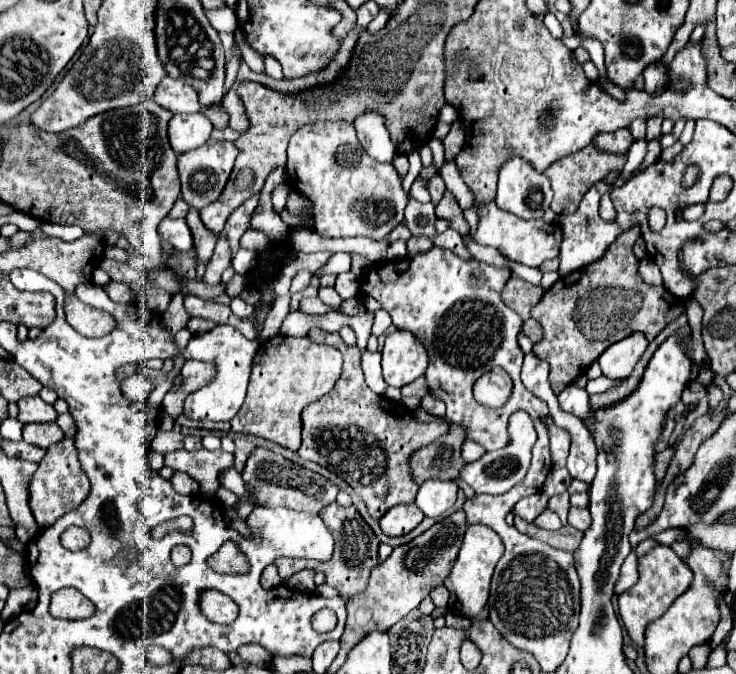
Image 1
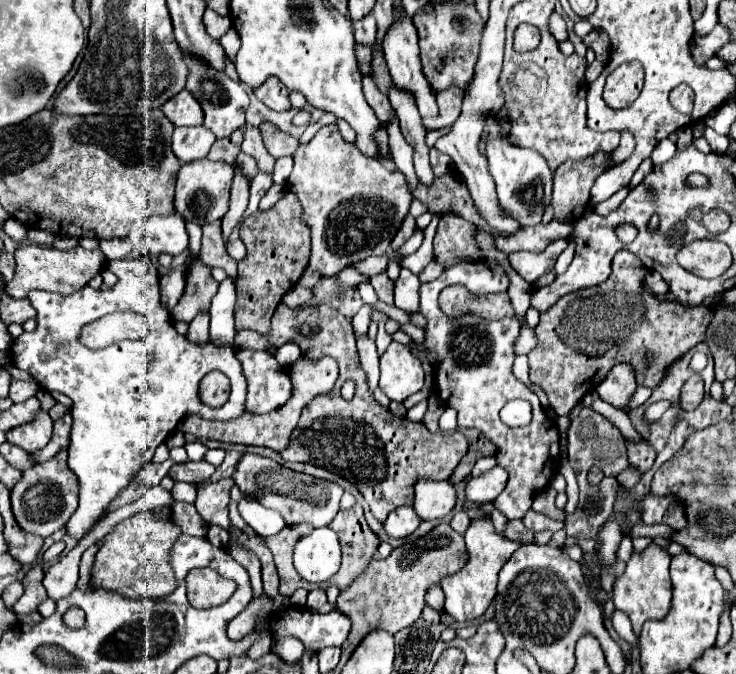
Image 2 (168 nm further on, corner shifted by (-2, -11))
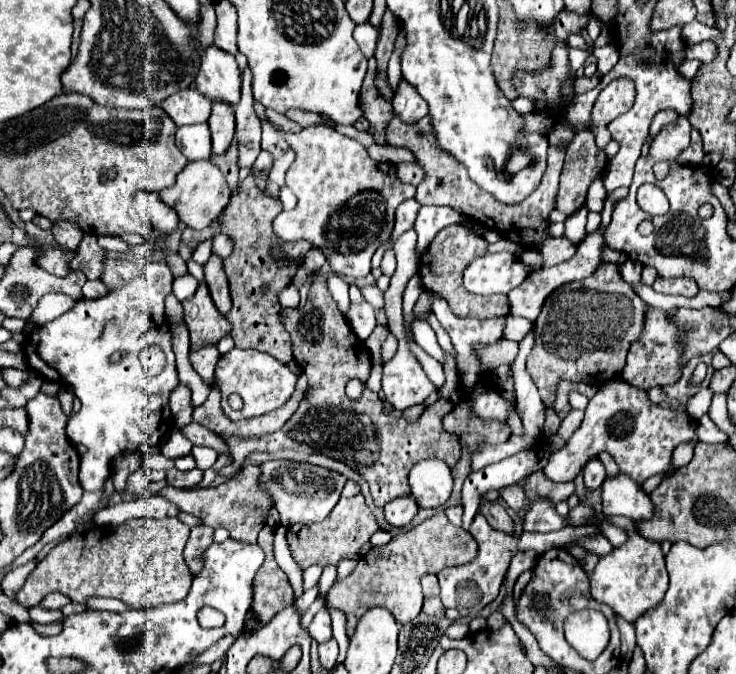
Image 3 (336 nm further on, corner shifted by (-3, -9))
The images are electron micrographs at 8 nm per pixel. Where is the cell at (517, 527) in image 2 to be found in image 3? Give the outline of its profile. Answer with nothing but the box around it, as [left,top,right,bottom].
[479,502,513,534]

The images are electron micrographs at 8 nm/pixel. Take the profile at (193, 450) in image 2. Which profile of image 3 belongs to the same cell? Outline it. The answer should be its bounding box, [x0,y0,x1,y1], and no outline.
[160,426,193,459]

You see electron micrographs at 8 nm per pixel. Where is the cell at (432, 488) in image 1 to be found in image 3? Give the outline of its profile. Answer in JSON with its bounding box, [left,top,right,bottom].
[409,460,453,508]

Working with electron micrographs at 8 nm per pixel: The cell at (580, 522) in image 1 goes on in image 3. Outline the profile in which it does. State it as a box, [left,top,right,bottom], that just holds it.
[499,486,527,510]

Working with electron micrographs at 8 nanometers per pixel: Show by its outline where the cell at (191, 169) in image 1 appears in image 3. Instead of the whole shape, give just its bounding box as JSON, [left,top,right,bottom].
[159,160,229,230]

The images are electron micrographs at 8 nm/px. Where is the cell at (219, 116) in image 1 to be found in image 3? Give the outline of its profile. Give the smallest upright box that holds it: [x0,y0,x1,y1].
[213,142,311,364]

